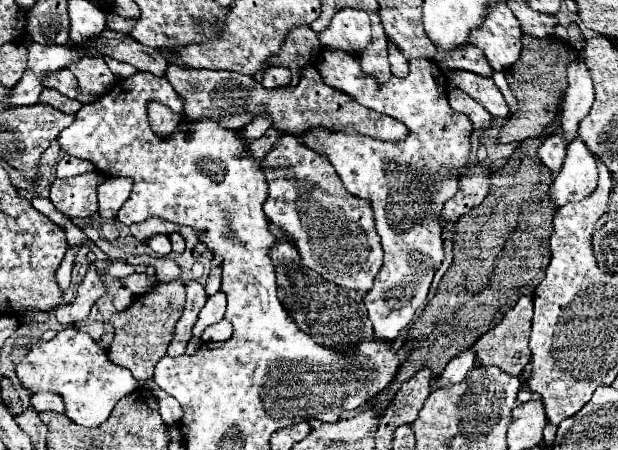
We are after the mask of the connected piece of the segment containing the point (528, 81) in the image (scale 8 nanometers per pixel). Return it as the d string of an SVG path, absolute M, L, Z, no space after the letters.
M526 34L522 38L522 54L506 70L506 80L518 98L518 112L508 116L506 126L502 126L500 130L498 142L522 142L526 138L536 138L546 132L546 128L554 122L560 108L560 98L568 88L566 70L574 60L578 60L576 50L556 36L534 38Z

